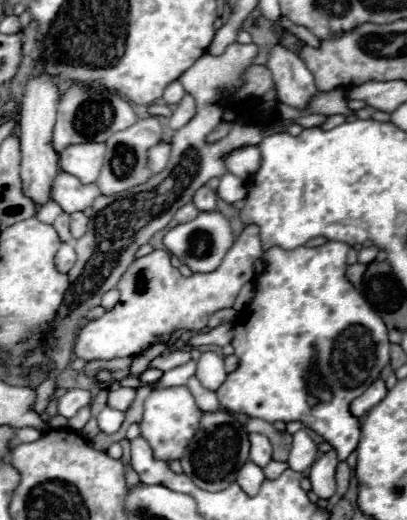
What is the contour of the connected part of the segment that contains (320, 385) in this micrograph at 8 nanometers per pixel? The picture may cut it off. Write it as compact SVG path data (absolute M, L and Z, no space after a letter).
M326 242L318 248L270 248L270 252L266 252L270 268L258 276L254 282L254 300L234 322L232 346L240 364L216 390L220 406L224 406L228 412L244 412L246 416L262 418L266 422L302 422L330 442L340 460L346 460L356 450L360 440L360 420L352 416L350 402L362 396L390 362L386 324L346 278L348 250L348 244Z

